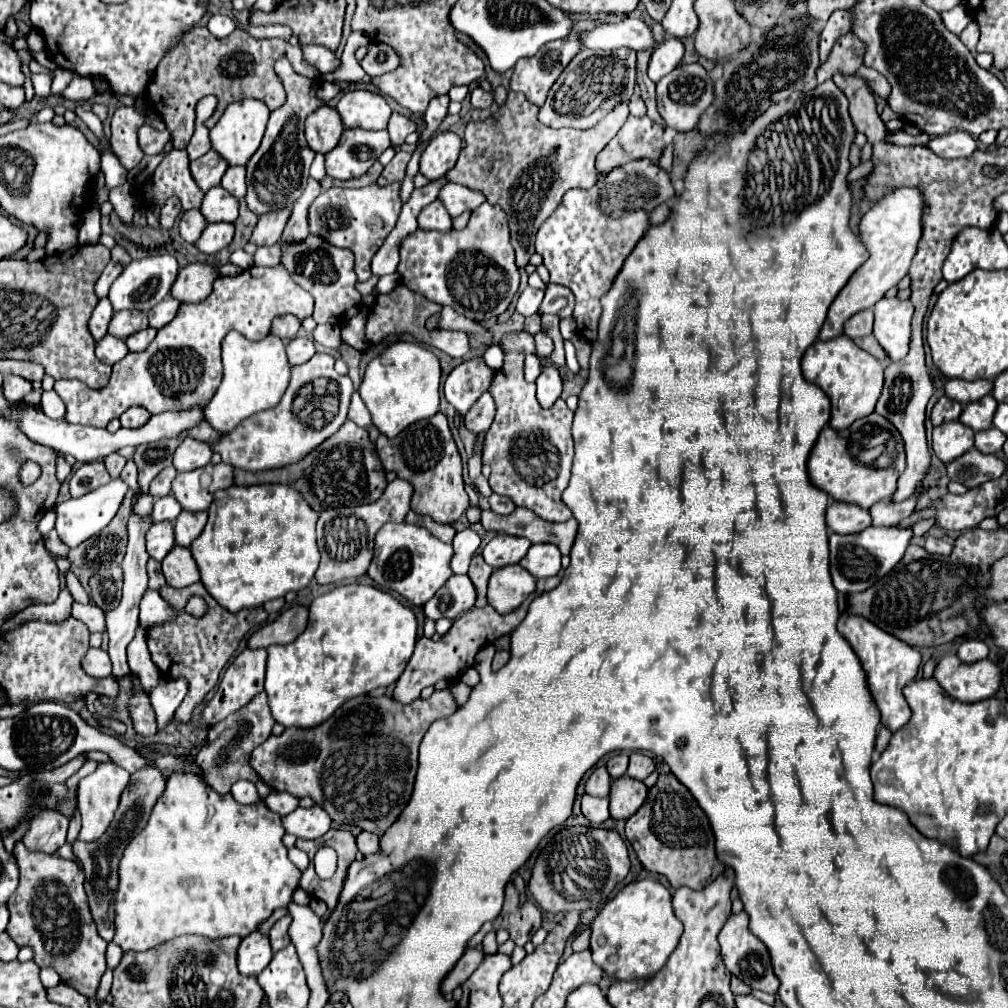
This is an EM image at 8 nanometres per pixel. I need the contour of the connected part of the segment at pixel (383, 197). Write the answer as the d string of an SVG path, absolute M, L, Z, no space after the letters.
M393 183L387 187L369 185L363 189L331 187L329 191L323 191L309 209L311 233L319 233L323 239L327 239L335 247L351 249L355 255L355 273L361 283L373 275L371 259L397 223L397 217L403 205L399 199L399 187L401 187L399 183Z

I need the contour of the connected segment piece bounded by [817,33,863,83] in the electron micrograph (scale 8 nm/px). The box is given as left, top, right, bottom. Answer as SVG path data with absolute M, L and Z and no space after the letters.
M847 33L835 43L829 59L819 65L817 83L833 79L833 75L837 73L849 77L855 73L855 69L859 69L861 63L863 63L863 43L853 33Z

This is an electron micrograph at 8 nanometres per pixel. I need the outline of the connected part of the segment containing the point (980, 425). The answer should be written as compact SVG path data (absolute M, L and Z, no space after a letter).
M987 395L987 397L983 397L983 399L975 401L975 403L969 403L963 409L959 421L963 425L971 427L973 431L983 431L983 429L991 427L991 419L993 419L995 407L997 407L997 401L991 395Z

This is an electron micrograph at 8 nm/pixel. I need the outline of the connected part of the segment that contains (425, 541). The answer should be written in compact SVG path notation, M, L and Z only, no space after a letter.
M385 523L375 537L375 561L367 575L383 589L403 595L413 605L425 605L439 587L453 575L449 561L453 557L453 547L433 537L425 527L407 523Z

